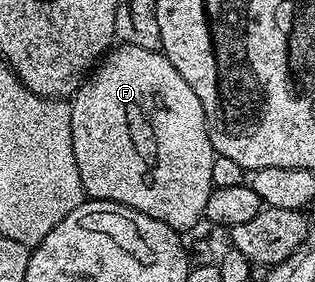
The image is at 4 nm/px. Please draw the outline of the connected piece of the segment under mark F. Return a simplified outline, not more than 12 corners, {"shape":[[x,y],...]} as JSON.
{"shape":[[113,46],[71,96],[85,196],[181,233],[217,154],[164,54]]}

